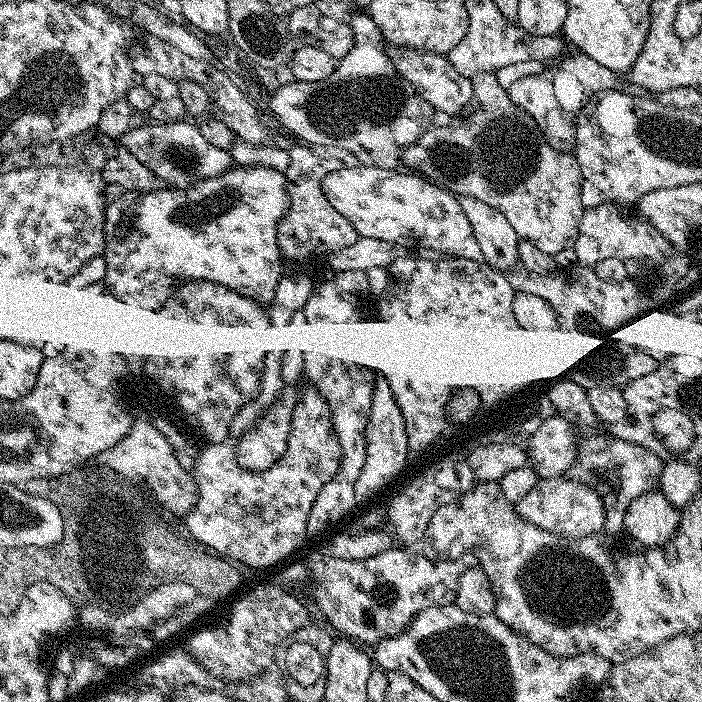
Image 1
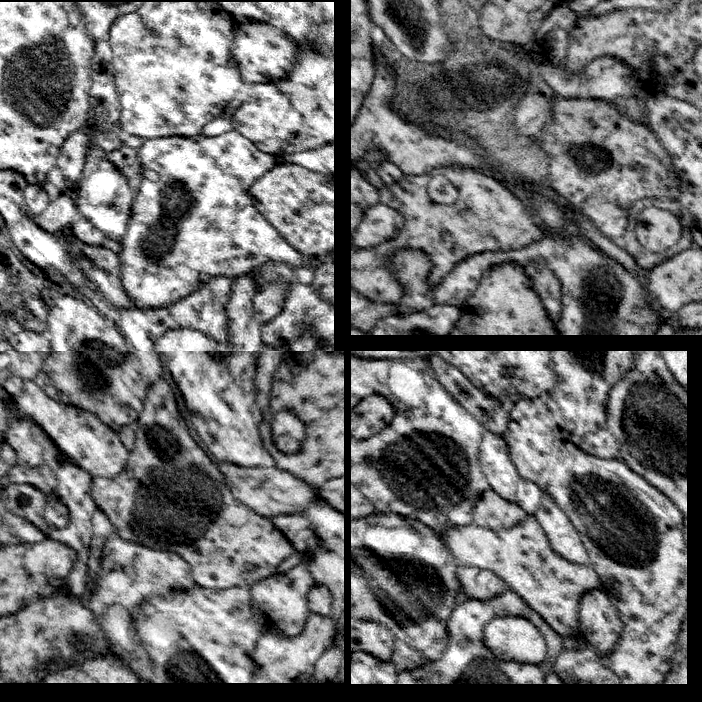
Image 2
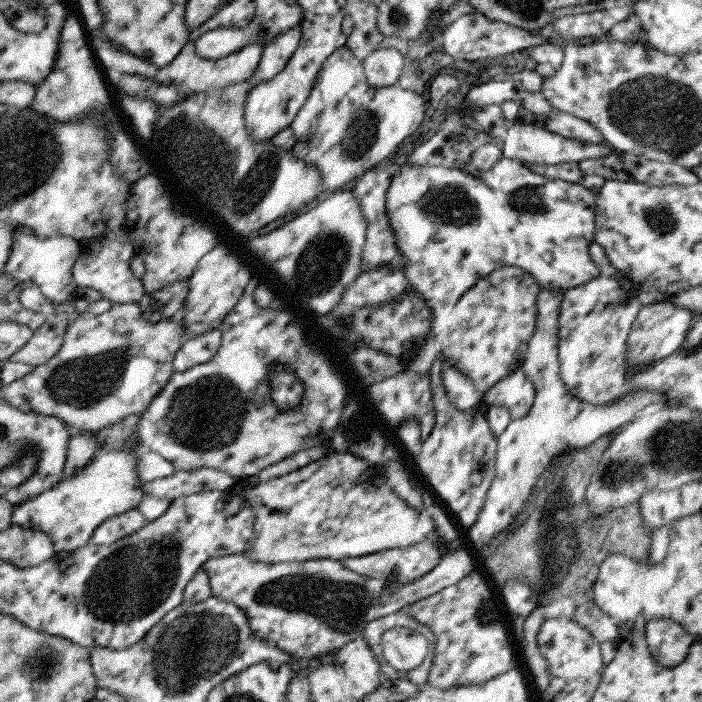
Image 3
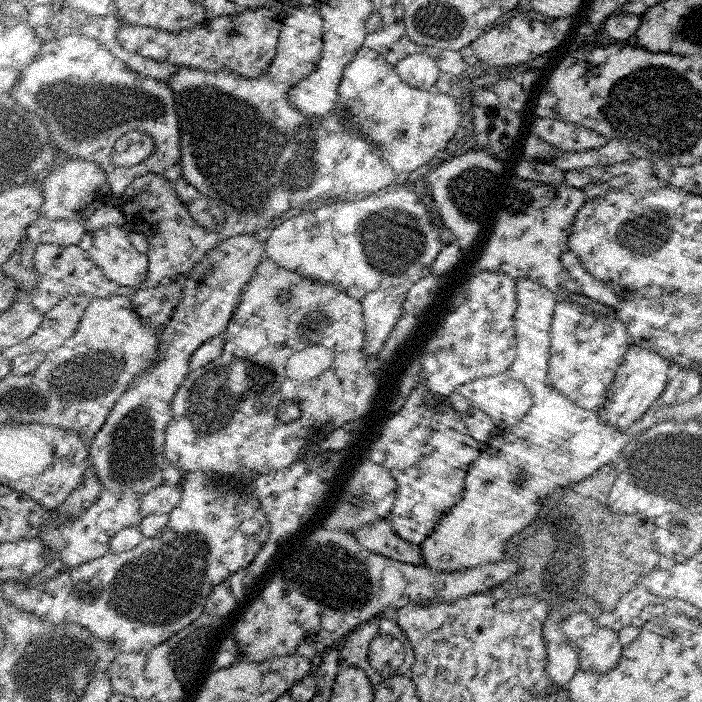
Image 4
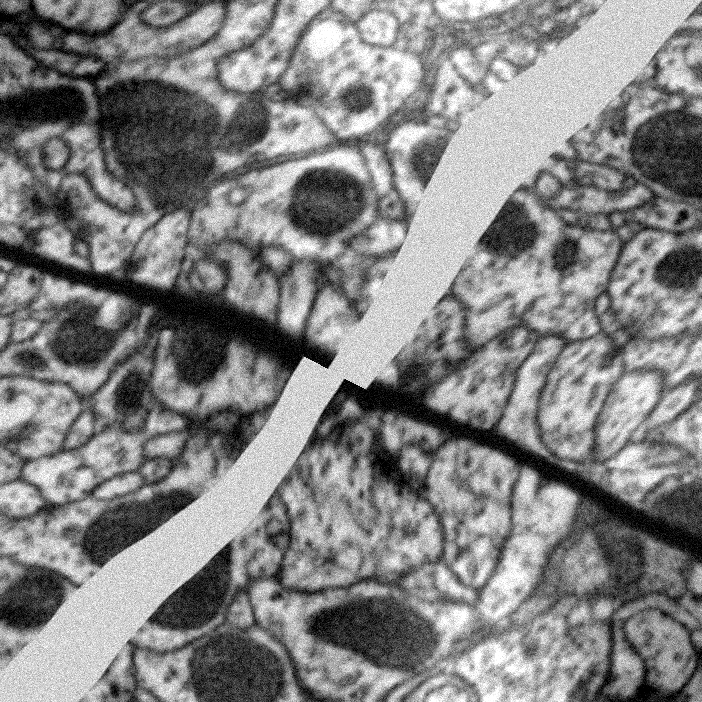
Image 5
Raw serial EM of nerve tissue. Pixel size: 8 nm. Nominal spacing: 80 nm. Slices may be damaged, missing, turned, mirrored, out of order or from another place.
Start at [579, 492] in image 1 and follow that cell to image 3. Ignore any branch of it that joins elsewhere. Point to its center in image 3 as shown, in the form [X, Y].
[122, 526]

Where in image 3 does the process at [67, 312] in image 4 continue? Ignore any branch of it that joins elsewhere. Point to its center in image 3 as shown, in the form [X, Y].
[49, 338]

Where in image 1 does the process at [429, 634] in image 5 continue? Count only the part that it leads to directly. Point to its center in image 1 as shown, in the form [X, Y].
[369, 601]

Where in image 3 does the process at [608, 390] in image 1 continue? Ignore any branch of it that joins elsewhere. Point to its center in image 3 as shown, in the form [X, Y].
[83, 449]

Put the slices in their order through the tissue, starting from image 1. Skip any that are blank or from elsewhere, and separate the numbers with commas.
1, 2, 3, 5, 4

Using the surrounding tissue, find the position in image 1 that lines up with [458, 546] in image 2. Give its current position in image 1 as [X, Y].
[569, 399]

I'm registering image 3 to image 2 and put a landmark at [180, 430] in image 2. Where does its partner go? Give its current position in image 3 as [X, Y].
[251, 217]

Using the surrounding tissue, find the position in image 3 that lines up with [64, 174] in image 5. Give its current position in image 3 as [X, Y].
[140, 180]

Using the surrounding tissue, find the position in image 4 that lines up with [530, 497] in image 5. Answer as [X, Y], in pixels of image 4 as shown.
[490, 478]

